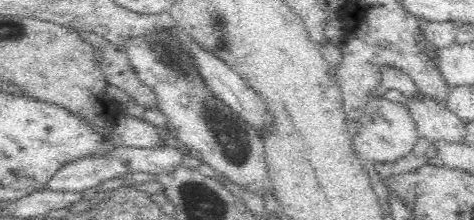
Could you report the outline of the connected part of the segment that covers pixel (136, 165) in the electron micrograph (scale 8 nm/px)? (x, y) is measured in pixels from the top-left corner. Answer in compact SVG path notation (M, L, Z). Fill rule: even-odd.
M165 144L153 148L117 147L114 153L106 157L87 157L77 159L62 166L41 190L51 192L81 193L89 188L96 188L100 182L121 177L129 172L151 172L151 174L172 173L177 167L183 165L183 153L177 147Z

